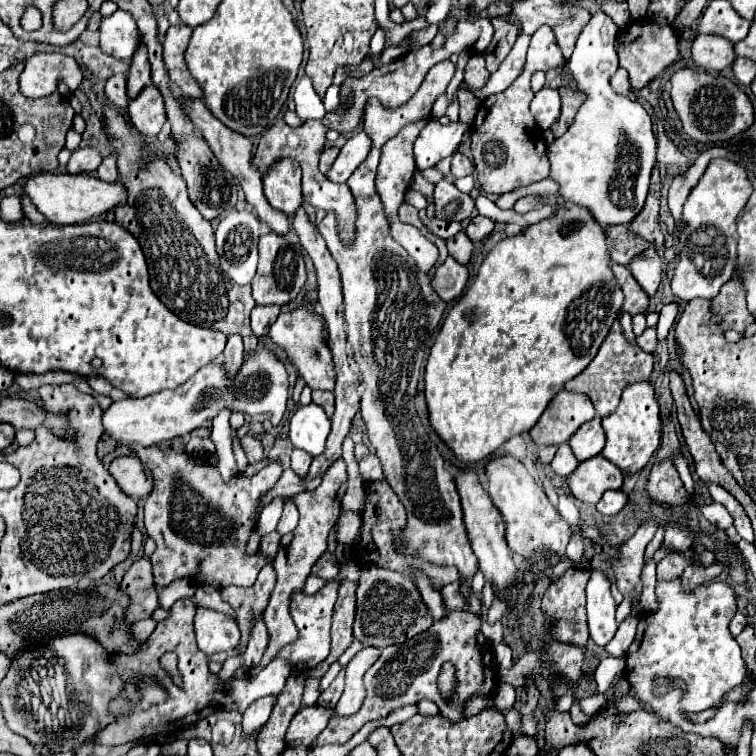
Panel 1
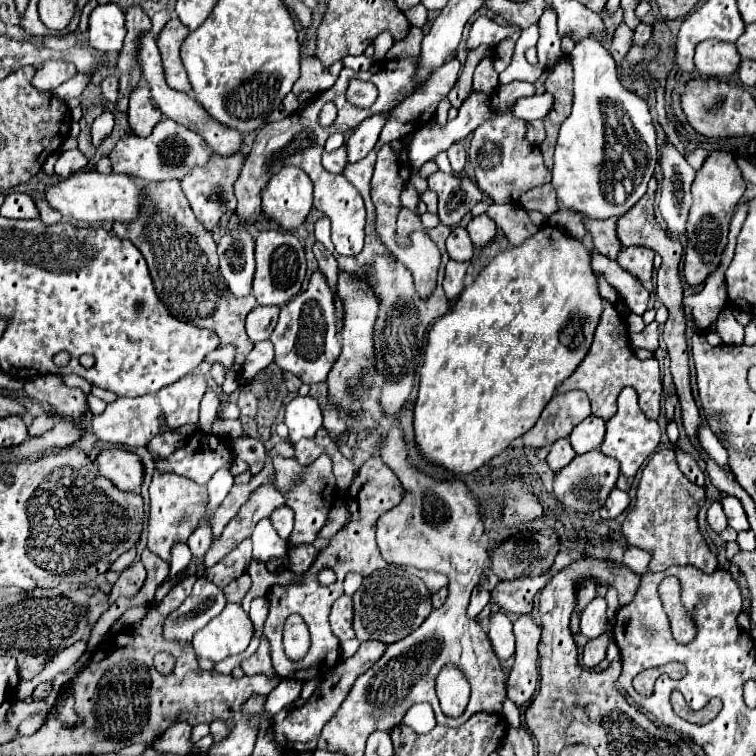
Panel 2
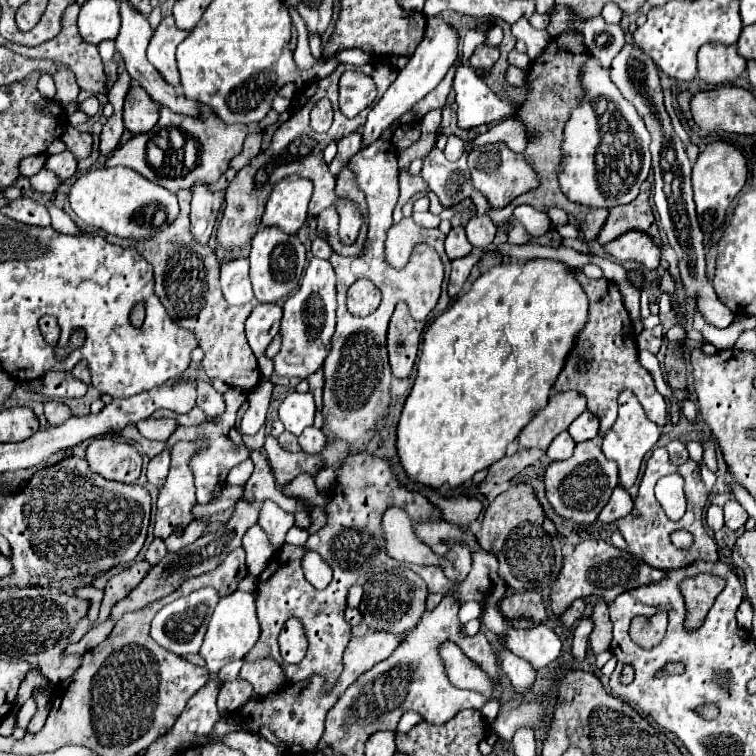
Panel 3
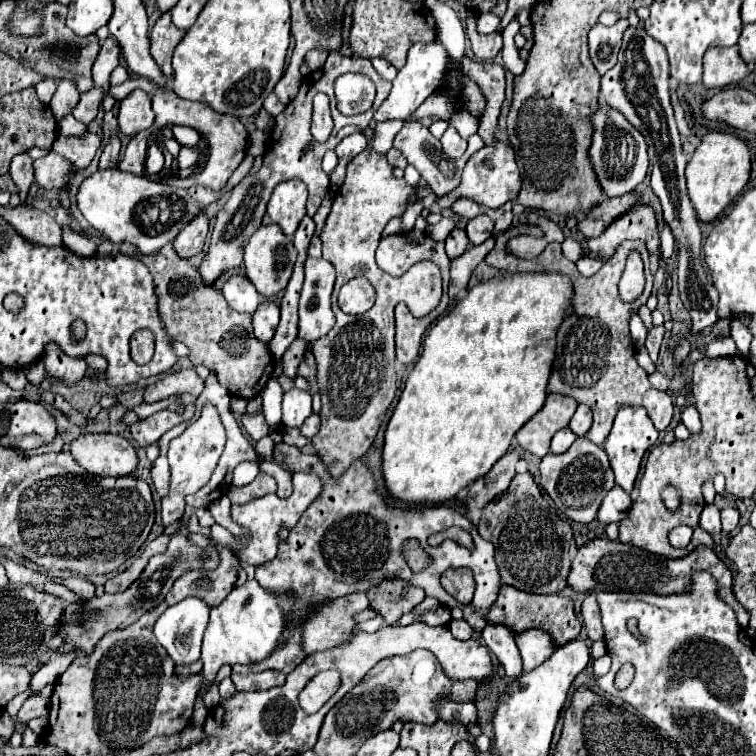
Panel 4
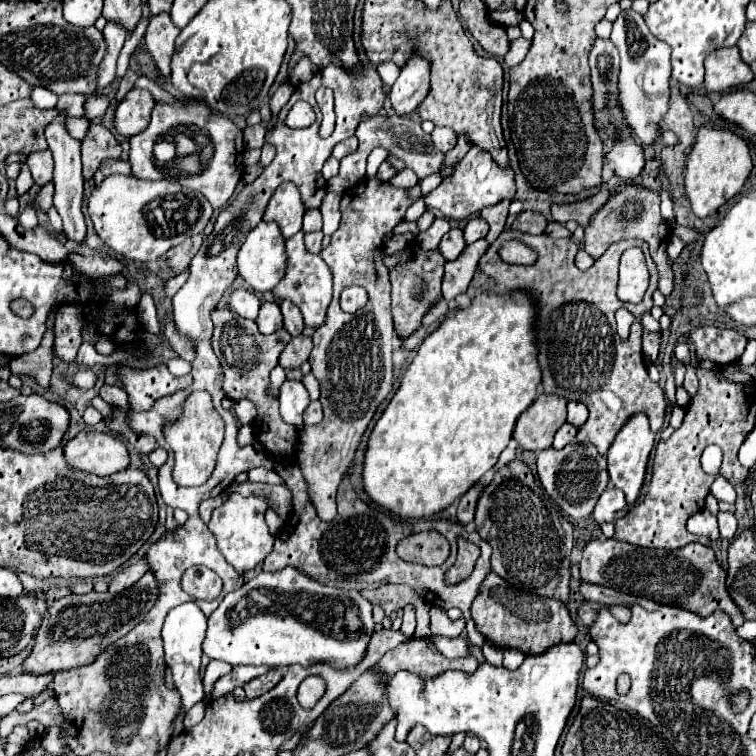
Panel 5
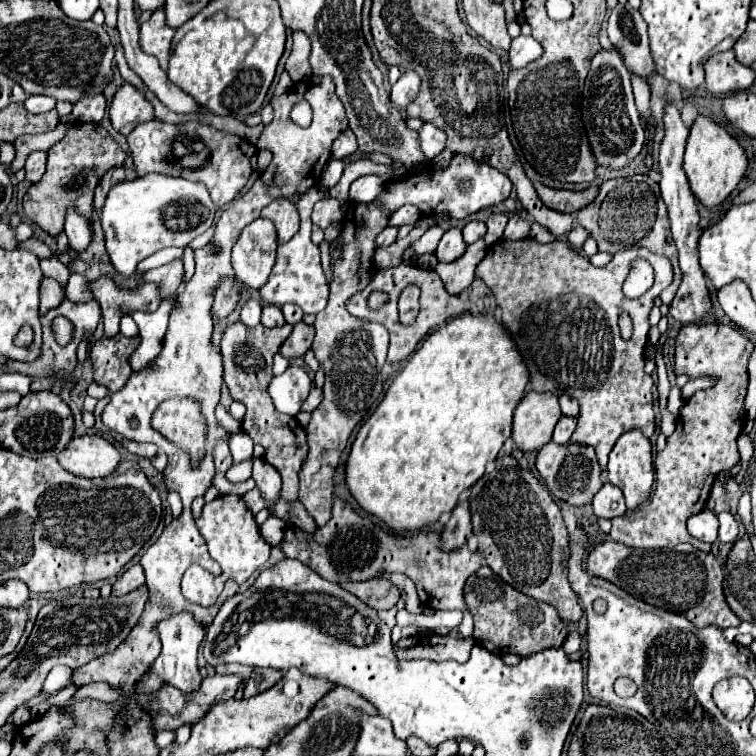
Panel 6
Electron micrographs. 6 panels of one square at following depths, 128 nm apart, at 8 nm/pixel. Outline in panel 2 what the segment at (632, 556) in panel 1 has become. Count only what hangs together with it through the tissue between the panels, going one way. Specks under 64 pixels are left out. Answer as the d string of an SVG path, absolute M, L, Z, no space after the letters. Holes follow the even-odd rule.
M551 567L546 574L536 576L536 578L518 578L518 580L512 580L512 582L498 582L496 588L490 592L490 602L478 614L476 621L488 618L493 604L498 604L500 608L514 612L514 614L532 612L534 594L544 588L550 574L555 572L556 568Z

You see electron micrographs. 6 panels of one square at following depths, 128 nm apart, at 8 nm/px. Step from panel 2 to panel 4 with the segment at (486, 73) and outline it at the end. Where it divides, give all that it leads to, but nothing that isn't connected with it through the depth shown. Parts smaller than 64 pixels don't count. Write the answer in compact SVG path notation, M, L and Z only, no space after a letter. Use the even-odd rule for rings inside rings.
M468 10L468 16L466 16L466 34L468 34L470 42L472 42L472 52L482 62L488 62L488 60L492 60L502 50L502 36L500 36L500 32L480 34L476 24L478 24L478 14L474 10Z

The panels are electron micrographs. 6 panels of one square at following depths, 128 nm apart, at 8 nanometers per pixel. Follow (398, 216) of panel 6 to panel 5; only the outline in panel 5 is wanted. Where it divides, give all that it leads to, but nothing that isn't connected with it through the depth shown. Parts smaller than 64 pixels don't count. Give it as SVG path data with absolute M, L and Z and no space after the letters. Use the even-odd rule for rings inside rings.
M416 200L414 204L410 204L410 208L406 210L406 216L404 216L404 220L408 220L408 222L414 222L414 220L418 220L420 216L422 216L422 212L426 210L425 203L422 200Z

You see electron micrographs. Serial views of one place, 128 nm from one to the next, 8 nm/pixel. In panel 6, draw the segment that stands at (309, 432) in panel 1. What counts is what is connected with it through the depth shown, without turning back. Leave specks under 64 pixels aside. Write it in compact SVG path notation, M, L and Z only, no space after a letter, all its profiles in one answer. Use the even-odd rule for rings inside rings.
M290 364L284 374L274 376L268 384L268 394L280 414L296 416L302 402L306 400L312 388L312 378L302 366Z

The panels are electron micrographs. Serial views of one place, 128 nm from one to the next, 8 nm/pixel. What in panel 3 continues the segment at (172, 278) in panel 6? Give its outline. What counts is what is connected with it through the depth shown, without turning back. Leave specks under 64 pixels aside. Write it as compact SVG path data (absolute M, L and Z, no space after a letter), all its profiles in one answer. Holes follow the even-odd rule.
M206 184L194 186L192 212L190 212L190 234L198 244L208 242L222 202L224 202L224 192L210 192Z

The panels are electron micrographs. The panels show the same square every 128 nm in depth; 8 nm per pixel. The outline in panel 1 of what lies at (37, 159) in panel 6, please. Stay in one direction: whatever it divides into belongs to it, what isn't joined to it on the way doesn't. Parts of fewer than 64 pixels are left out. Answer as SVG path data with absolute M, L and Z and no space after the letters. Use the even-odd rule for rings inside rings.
M78 148L70 156L70 160L66 164L66 172L68 174L92 174L100 166L100 162L102 162L102 156L96 150Z

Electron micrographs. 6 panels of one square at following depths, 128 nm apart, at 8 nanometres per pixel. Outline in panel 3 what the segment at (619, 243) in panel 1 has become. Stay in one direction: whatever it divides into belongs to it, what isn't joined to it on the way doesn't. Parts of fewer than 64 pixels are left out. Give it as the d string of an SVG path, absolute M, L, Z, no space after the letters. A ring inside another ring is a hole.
M564 32L562 36L556 36L548 42L546 50L530 64L528 76L526 76L526 86L528 94L518 110L518 120L524 122L526 134L528 134L528 146L522 152L524 158L528 158L530 166L540 178L538 188L530 190L528 194L518 196L514 202L516 204L530 204L540 212L548 212L550 208L562 208L572 214L580 226L580 232L584 232L586 240L594 240L596 232L600 230L600 224L604 224L608 210L604 208L590 208L576 204L568 200L558 184L558 172L562 164L562 140L564 140L564 126L572 114L572 110L578 106L578 102L584 96L584 86L582 86L582 66L588 60L588 50L584 46L584 36L580 32ZM556 108L566 108L562 112L566 114L556 114Z

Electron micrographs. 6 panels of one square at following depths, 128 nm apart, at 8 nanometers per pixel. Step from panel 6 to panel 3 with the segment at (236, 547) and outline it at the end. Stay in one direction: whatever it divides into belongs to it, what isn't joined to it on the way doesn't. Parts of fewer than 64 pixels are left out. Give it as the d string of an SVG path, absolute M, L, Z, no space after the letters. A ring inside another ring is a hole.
M324 468L324 470L320 470L320 472L314 476L314 482L316 482L316 488L318 488L320 492L326 492L326 490L334 484L332 468ZM264 500L260 508L260 518L258 526L268 534L268 540L274 548L280 548L284 544L286 532L294 526L294 514L284 512L278 504L272 500Z

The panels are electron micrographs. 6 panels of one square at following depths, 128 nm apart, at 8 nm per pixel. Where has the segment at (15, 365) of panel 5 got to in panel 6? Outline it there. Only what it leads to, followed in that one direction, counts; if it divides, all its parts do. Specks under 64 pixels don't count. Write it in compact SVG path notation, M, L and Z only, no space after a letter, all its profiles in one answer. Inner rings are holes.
M42 278L40 286L40 314L48 312L50 308L56 308L64 298L64 292L60 284L54 278Z

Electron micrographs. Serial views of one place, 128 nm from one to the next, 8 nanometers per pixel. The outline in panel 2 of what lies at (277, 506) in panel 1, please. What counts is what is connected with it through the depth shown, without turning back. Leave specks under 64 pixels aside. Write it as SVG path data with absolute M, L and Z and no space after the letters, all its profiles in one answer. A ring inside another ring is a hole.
M260 520L252 532L252 558L266 564L272 558L288 554L288 542L272 528L270 520Z

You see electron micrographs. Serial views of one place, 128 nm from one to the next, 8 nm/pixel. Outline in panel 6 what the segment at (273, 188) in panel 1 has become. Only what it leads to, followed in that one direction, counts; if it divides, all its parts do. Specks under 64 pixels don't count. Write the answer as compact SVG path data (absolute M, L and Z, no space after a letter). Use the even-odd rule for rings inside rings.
M286 198L274 200L272 204L268 204L262 210L262 216L272 220L278 232L278 244L288 242L296 232L298 232L298 216L296 216L296 208L292 208L292 202Z

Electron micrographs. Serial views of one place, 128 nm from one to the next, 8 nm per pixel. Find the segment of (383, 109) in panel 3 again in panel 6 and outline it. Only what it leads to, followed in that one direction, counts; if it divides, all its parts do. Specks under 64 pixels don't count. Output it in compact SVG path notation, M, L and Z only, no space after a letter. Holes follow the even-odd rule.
M406 70L392 86L392 104L398 108L406 108L416 98L418 88L420 88L420 76L416 76L416 72L412 70Z

